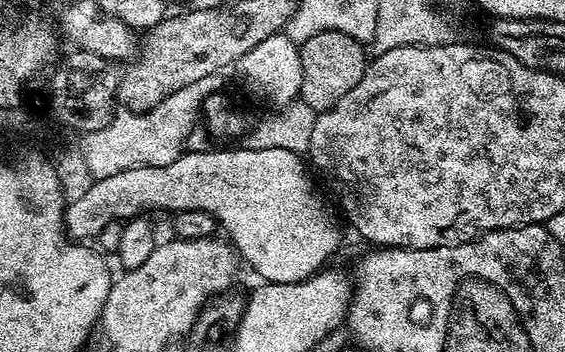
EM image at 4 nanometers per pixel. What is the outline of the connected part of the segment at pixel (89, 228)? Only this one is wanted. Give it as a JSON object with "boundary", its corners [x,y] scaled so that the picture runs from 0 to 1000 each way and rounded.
{"boundary":[[[423,418],[423,423],[379,423],[375,429],[340,429],[336,435],[335,429],[326,429],[313,452],[304,457],[304,463],[297,463],[297,469],[230,477],[212,486],[212,491],[204,491],[204,497],[193,497],[193,503],[165,511],[159,537],[156,537],[143,563],[119,580],[115,591],[117,656],[129,682],[140,690],[152,690],[161,679],[172,676],[173,662],[181,656],[191,634],[204,625],[225,628],[234,616],[253,608],[258,599],[253,594],[290,594],[297,599],[297,605],[322,602],[326,597],[361,599],[384,622],[391,659],[398,665],[407,693],[421,710],[423,733],[427,733],[434,750],[437,741],[437,747],[464,784],[460,790],[465,801],[478,801],[481,807],[524,807],[527,798],[543,795],[582,744],[577,739],[596,713],[598,682],[605,673],[605,662],[598,653],[598,639],[593,631],[593,611],[581,588],[579,571],[563,548],[549,497],[550,483],[547,472],[543,469],[542,474],[540,466],[543,469],[543,460],[529,438],[517,429],[504,429],[504,423],[450,426]]]}

